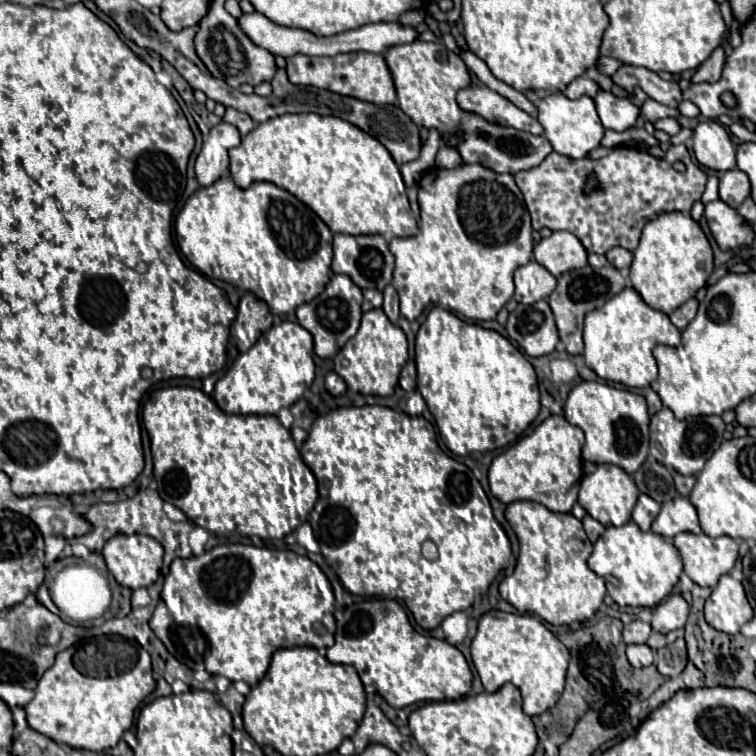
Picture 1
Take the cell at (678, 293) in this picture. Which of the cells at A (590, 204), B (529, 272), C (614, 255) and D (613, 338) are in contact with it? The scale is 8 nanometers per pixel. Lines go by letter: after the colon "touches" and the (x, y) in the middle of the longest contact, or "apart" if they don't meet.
A: touches (655, 218)
B: apart
C: touches (631, 262)
D: touches (645, 302)

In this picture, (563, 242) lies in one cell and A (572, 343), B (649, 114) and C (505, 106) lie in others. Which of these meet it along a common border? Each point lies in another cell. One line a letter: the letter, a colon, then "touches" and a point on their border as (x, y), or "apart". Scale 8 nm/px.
A: touches (572, 269)
B: apart
C: apart

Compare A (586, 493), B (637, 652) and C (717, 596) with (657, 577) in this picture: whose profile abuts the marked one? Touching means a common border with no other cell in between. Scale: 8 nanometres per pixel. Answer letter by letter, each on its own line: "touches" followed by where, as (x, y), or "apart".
A: touches (618, 525)
B: apart
C: apart

